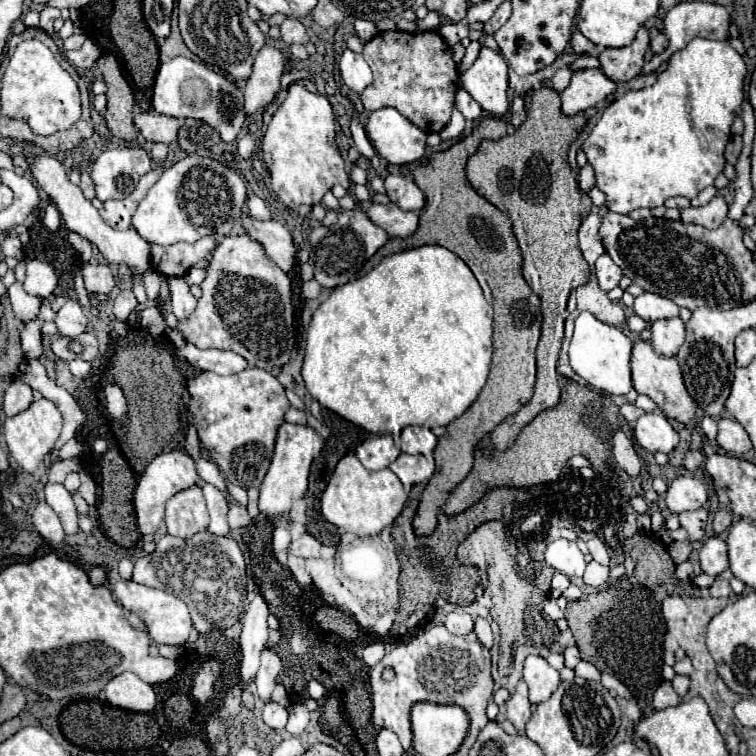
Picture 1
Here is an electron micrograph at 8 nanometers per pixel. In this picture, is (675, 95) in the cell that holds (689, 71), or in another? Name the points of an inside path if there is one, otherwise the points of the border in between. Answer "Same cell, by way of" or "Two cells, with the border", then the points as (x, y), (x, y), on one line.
Same cell, by way of (677, 82)

